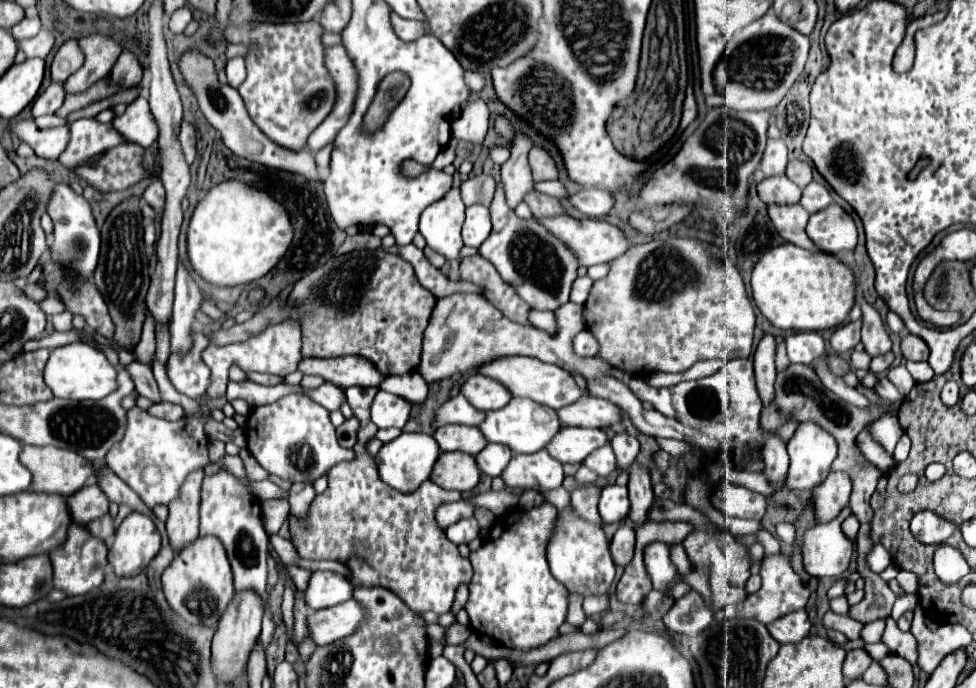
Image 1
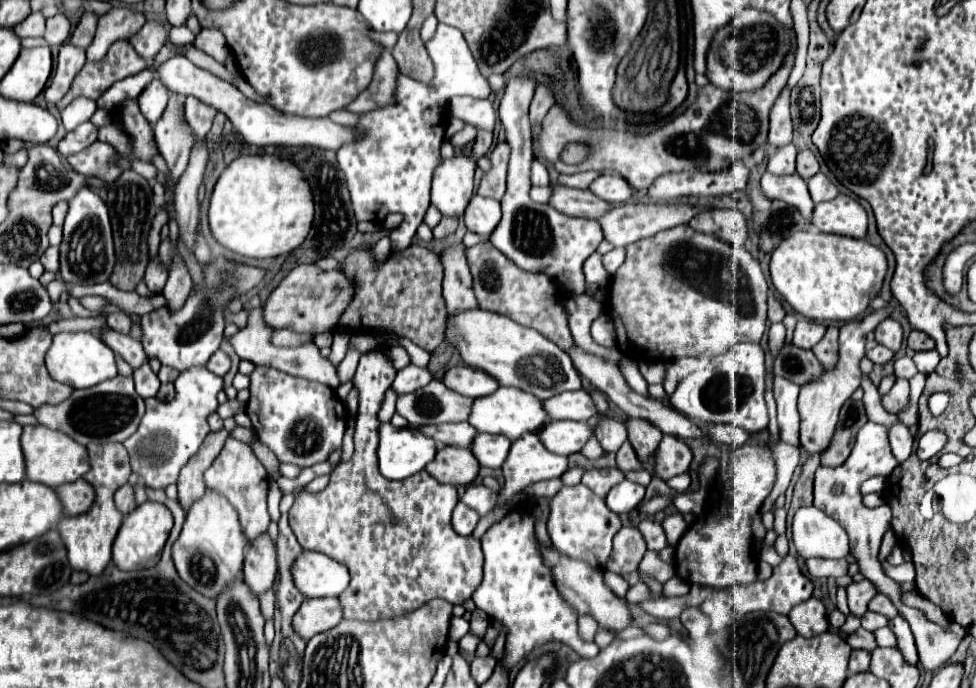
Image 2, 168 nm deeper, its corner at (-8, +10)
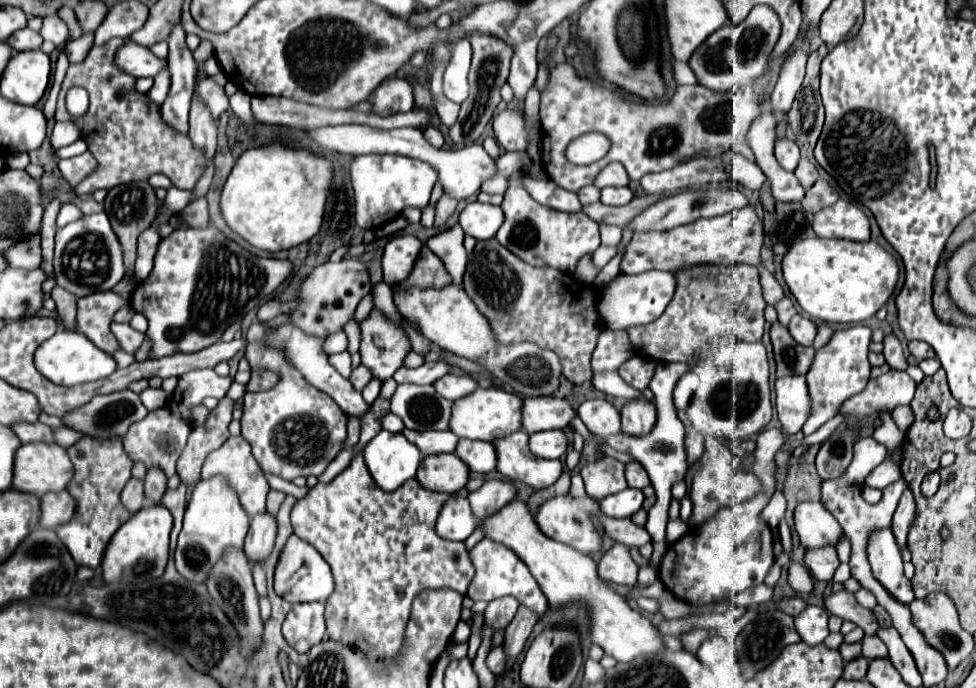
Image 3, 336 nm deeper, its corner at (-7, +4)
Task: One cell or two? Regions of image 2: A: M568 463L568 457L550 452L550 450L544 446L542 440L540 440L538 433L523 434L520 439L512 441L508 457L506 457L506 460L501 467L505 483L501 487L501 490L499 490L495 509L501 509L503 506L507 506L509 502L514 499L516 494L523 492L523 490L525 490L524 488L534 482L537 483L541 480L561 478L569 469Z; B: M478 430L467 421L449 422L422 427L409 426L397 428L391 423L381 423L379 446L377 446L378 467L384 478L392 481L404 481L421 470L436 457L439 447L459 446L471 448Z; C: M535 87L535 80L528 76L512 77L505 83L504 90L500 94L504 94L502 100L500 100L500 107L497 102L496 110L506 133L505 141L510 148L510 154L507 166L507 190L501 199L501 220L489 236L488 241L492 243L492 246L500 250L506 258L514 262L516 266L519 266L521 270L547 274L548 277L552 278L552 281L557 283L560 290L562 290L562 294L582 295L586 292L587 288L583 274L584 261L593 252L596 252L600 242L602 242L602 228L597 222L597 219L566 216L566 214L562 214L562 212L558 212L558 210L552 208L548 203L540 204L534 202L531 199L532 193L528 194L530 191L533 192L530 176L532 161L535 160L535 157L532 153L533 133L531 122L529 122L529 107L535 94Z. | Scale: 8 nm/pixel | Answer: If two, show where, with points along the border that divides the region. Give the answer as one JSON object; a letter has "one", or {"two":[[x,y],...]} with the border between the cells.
{"A":"one","B":{"two":[[420,427],[429,436],[438,447]]},"C":"one"}

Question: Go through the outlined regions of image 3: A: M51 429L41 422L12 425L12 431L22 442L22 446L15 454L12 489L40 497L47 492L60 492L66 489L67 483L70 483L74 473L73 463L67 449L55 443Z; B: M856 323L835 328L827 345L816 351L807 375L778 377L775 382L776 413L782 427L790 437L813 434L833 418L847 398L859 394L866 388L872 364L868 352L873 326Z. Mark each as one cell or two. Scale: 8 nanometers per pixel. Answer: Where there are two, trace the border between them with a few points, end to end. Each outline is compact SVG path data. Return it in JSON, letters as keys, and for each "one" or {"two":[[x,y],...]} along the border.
{"A":{"two":[[54,443],[30,441],[22,444]]},"B":{"two":[[806,375],[805,381],[807,392],[811,399],[811,411],[801,428],[801,433]]}}

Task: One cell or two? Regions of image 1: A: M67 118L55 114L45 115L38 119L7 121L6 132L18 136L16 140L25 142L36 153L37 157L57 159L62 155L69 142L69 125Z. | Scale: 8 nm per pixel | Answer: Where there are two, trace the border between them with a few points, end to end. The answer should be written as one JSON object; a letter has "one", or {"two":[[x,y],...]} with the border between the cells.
{"A":{"two":[[36,120],[35,122],[43,128],[46,126],[66,125]]}}

